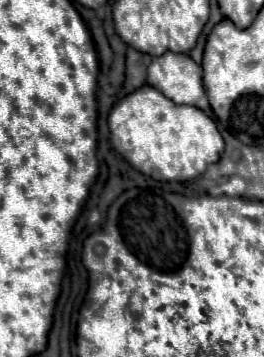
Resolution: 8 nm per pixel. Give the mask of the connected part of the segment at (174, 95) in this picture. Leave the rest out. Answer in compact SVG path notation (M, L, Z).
M165 53L163 57L155 57L147 71L147 83L173 103L197 105L205 93L201 67L185 53Z

